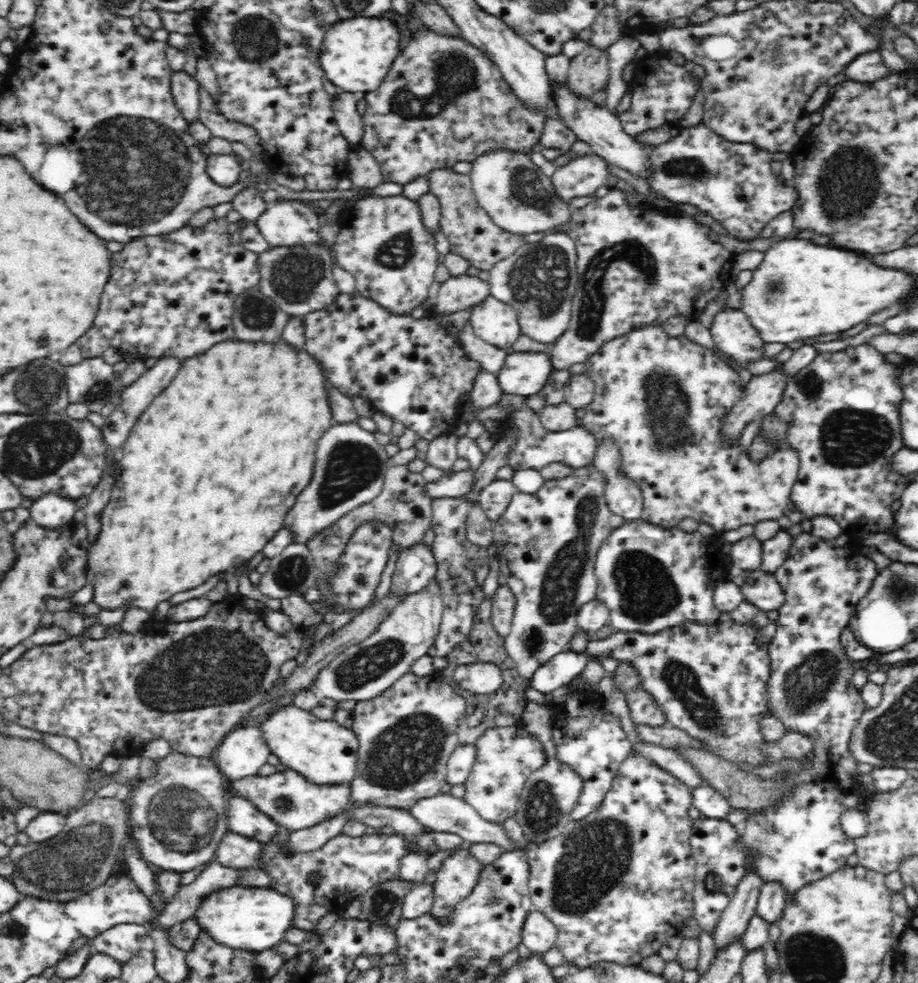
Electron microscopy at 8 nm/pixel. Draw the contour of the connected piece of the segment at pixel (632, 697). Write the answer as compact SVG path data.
M638 685L636 688L628 690L625 695L630 709L629 714L634 724L646 724L652 727L668 725L662 710L659 710L644 686Z

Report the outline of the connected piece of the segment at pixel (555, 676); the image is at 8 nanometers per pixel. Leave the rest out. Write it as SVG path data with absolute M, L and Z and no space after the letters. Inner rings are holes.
M566 650L558 653L532 674L530 687L548 697L550 693L562 689L577 679L586 664L588 657L583 652Z

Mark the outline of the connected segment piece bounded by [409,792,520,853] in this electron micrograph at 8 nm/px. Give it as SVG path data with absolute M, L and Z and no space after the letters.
M450 793L434 794L430 798L422 798L418 800L412 808L410 814L416 818L420 825L430 829L432 832L448 832L458 834L462 840L468 842L493 842L500 848L504 849L504 853L520 849L518 844L506 835L506 829L503 824L493 824L486 822L477 812L470 806L464 798L456 798Z

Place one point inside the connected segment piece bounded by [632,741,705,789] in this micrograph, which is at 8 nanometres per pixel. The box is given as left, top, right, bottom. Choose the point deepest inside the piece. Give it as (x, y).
(674, 763)

